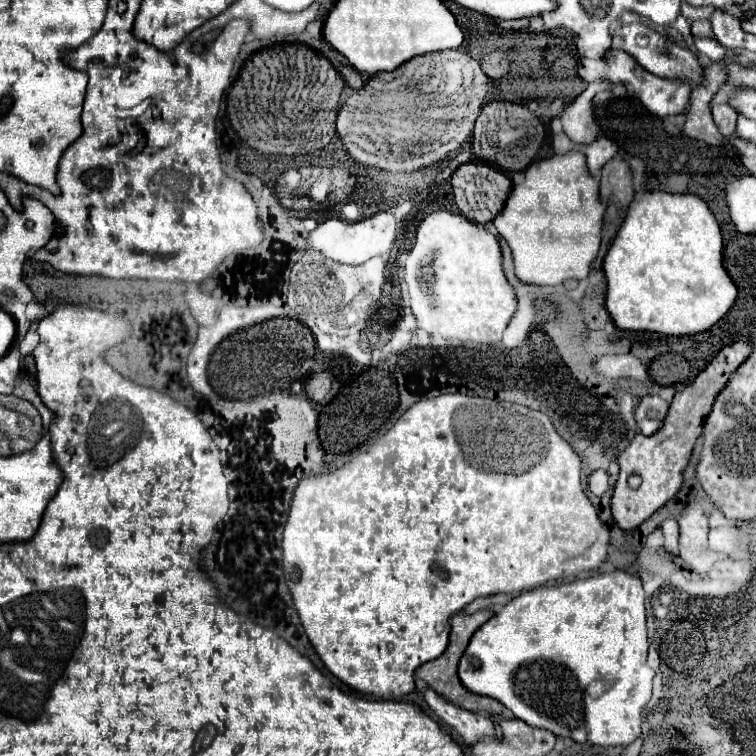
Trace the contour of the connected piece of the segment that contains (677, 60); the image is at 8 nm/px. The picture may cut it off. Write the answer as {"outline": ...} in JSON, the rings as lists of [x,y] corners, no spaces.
{"outline":[[[644,24],[620,26],[614,32],[612,48],[620,48],[620,50],[628,52],[630,56],[636,58],[636,62],[640,66],[644,66],[648,72],[652,72],[656,76],[662,76],[662,78],[684,78],[684,80],[694,80],[694,82],[702,80],[702,68],[700,68],[696,56],[690,50],[678,46],[676,42],[670,42],[668,38],[664,38],[662,34],[658,34],[650,26],[644,26]]]}

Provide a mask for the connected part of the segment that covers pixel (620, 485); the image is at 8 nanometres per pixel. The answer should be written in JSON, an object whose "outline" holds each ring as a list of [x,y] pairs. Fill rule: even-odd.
{"outline":[[[742,338],[730,346],[724,346],[712,358],[712,362],[694,378],[694,382],[688,384],[684,390],[680,390],[680,394],[672,398],[662,428],[652,436],[636,434],[630,446],[618,456],[620,476],[614,488],[614,496],[612,496],[612,514],[614,514],[616,524],[622,530],[634,530],[636,526],[640,526],[652,512],[656,512],[662,504],[666,504],[680,490],[682,470],[688,464],[696,438],[702,434],[704,420],[708,418],[712,404],[716,396],[720,394],[720,390],[724,388],[724,384],[728,382],[728,378],[750,356],[750,348],[752,348],[750,338]],[[632,472],[638,472],[642,476],[642,484],[636,490],[628,488],[628,482],[626,482],[626,478]]]}

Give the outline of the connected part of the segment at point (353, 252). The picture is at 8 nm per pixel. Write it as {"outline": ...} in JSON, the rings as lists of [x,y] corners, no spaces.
{"outline":[[[390,210],[376,212],[370,218],[364,218],[360,222],[344,222],[344,224],[336,224],[336,226],[320,224],[308,236],[308,244],[314,250],[322,252],[326,258],[332,258],[332,260],[344,262],[344,264],[362,264],[362,262],[370,260],[372,256],[384,254],[394,246],[394,240],[396,240],[396,218]]]}

